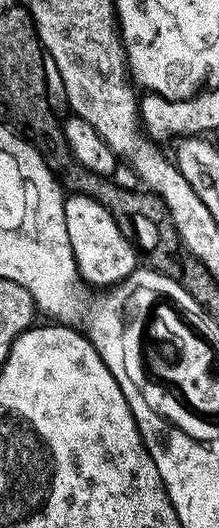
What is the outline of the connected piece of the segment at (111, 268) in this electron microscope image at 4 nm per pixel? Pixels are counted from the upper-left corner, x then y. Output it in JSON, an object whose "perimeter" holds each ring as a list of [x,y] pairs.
{"perimeter":[[[72,193],[64,198],[66,215],[66,235],[70,235],[70,247],[74,251],[76,266],[81,278],[89,286],[113,287],[127,279],[138,268],[136,255],[138,249],[123,233],[114,219],[114,215],[102,203],[85,193]]]}

